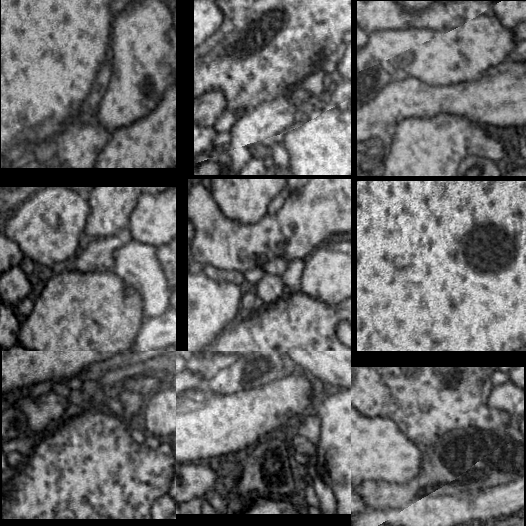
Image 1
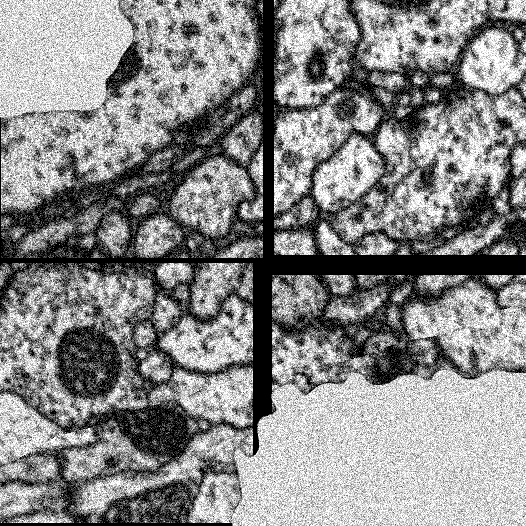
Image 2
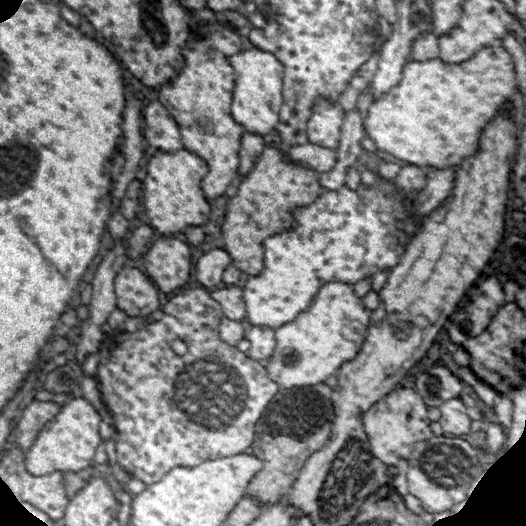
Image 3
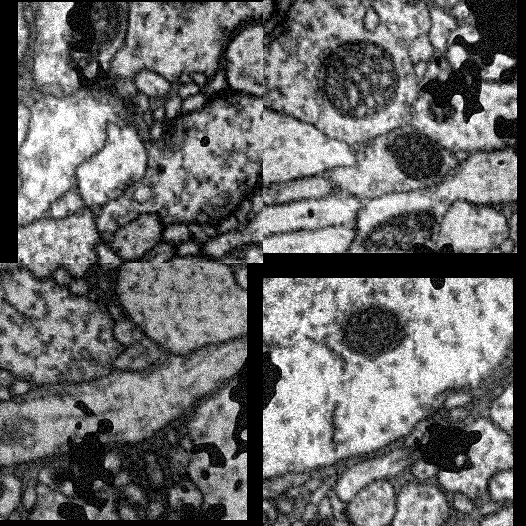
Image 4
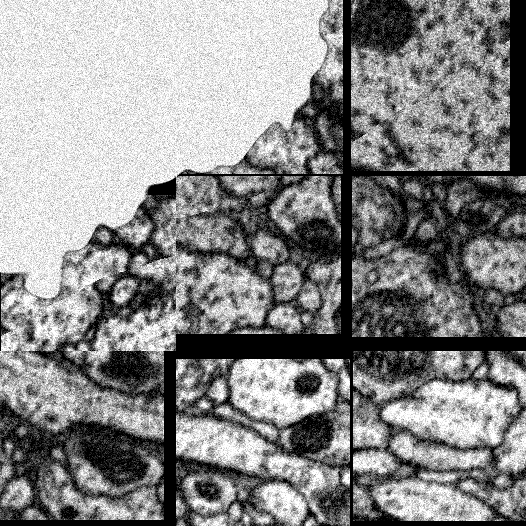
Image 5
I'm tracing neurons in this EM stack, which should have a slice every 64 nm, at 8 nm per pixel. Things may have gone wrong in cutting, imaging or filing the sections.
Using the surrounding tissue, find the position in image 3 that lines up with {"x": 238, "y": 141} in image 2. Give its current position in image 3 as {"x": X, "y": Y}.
{"x": 160, "y": 136}

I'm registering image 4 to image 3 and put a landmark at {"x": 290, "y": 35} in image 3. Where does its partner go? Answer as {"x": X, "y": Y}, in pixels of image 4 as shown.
{"x": 170, "y": 155}

